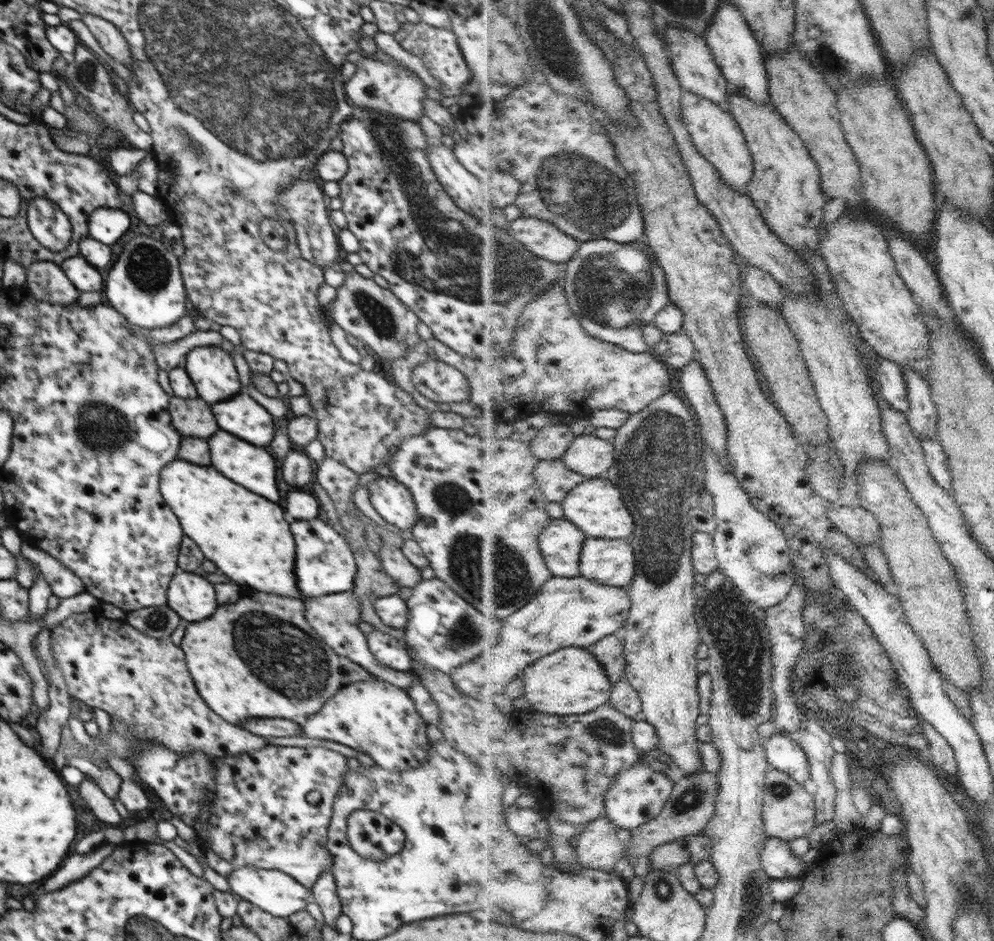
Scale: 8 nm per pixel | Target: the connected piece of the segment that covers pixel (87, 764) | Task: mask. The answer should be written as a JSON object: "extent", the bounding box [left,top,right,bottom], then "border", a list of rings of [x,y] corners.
{"extent":[66,757,122,799],"border":[[[71,757],[66,764],[78,768],[84,775],[90,776],[110,799],[118,797],[122,779],[118,771],[112,767],[101,769],[88,758]]]}

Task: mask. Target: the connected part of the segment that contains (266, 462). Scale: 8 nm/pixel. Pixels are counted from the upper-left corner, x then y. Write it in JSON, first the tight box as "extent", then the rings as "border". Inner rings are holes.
{"extent":[210,430,280,502],"border":[[[218,430],[210,440],[210,454],[212,454],[212,466],[222,472],[226,478],[230,478],[232,482],[252,490],[254,494],[260,494],[272,502],[278,502],[280,500],[280,492],[278,492],[278,486],[276,486],[276,466],[274,466],[274,458],[264,450],[264,448],[258,448],[258,446],[252,446],[248,442],[242,442],[238,438],[234,438],[232,434],[224,432],[224,430]]]}

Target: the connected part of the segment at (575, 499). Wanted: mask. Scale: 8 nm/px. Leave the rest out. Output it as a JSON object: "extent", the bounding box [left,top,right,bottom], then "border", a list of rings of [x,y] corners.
{"extent":[545,476,637,539],"border":[[[605,476],[587,478],[562,504],[549,500],[545,505],[553,519],[565,516],[582,527],[590,538],[630,539],[636,533],[637,522],[622,495],[622,488]]]}

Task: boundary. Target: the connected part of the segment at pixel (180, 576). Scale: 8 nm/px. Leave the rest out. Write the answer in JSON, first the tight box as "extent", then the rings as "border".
{"extent":[167,571,218,623],"border":[[[178,571],[169,582],[167,605],[187,623],[210,618],[218,604],[214,588],[197,572]]]}

